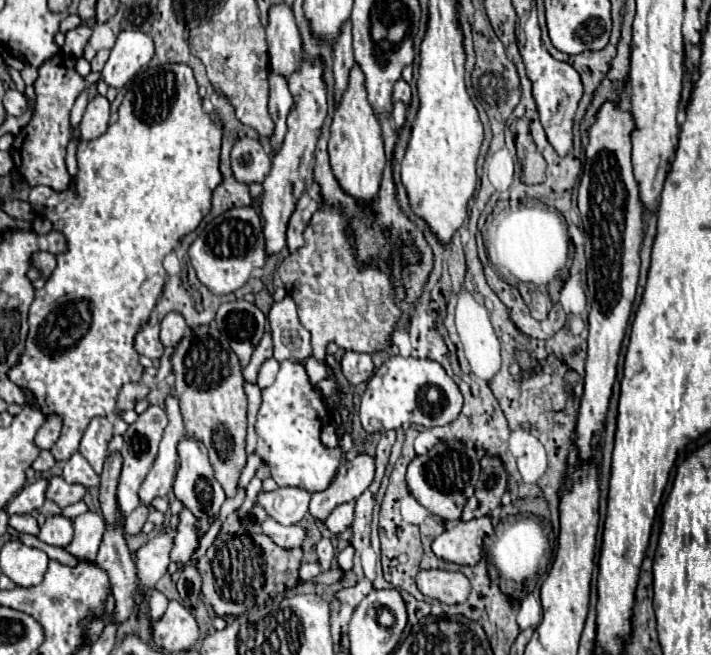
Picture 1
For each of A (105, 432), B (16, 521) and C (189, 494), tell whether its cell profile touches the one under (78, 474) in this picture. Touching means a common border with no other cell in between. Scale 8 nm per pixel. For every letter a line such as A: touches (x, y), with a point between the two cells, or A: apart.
A: touches (89, 462)
B: apart
C: apart

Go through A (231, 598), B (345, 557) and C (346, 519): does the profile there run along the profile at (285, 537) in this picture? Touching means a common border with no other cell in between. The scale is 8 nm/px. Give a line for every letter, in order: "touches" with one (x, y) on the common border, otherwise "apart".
A: touches (277, 544)
B: apart
C: apart

